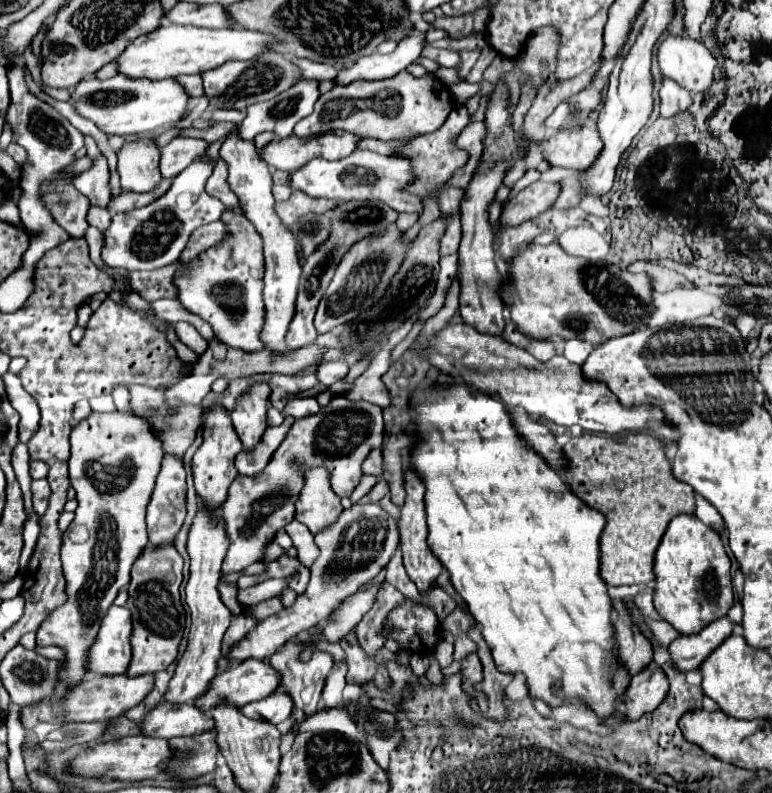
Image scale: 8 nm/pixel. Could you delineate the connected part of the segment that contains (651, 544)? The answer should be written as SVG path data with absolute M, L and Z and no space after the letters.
M584 433L572 437L564 445L564 455L570 461L566 469L566 481L576 497L580 497L588 507L604 513L606 527L600 537L600 575L608 585L648 585L654 581L654 555L666 533L668 523L680 515L694 515L694 491L690 485L674 479L670 461L666 459L664 441L650 433L628 433L620 439L604 437L602 433Z

